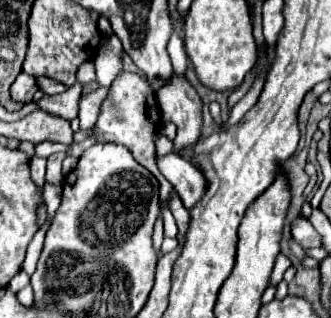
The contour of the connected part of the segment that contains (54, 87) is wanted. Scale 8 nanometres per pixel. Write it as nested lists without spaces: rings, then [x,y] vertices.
[[[40,76],[40,78],[38,78],[38,84],[40,84],[40,90],[42,90],[44,94],[60,94],[60,92],[66,90],[64,84],[60,84],[60,82],[56,82],[56,80],[48,78],[48,76]]]

